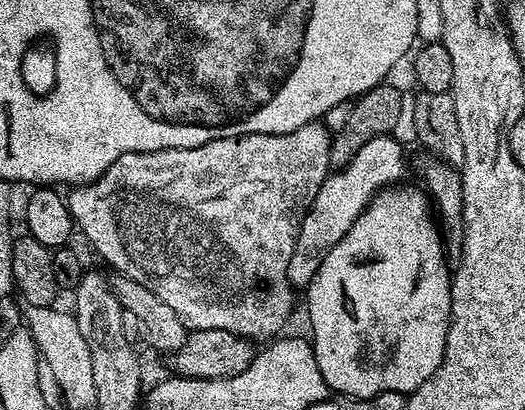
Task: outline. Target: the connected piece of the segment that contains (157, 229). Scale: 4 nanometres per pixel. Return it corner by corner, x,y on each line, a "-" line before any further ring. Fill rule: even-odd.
316,121
309,125
301,125
301,129
293,129
293,133
280,135
266,135
253,133
252,135
238,135
225,137
217,141
209,141
205,145
196,147
174,147
168,151
134,151
125,153
105,169
105,173
95,182
86,185
75,185
66,192
65,200
74,219
74,226
83,230
85,238
91,242
91,247
112,267
112,272
129,277
149,289
177,317
188,329
225,329
229,333
239,335
242,339
256,341
271,341
280,334
279,331
287,323
291,315
291,294
293,288
289,281
289,257
293,257
293,245
297,245
297,235
301,230
302,221
322,183
326,181
331,166
331,140
333,135
322,122

